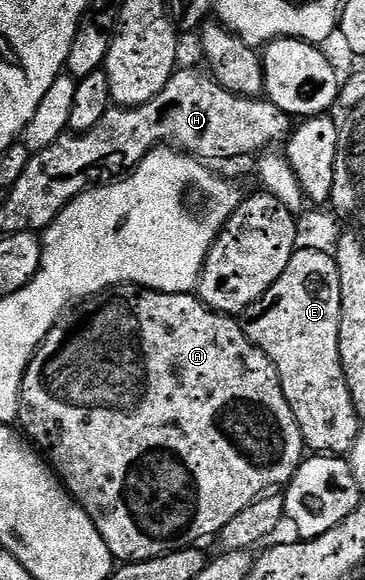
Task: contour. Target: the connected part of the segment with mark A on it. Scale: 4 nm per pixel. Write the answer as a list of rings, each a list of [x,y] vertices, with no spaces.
[[[118,284],[98,296],[90,296],[49,331],[25,371],[17,414],[20,431],[40,449],[53,471],[60,476],[65,489],[73,495],[91,522],[95,522],[103,542],[107,542],[117,562],[150,560],[168,552],[177,552],[180,548],[194,547],[201,542],[197,540],[205,540],[208,536],[216,537],[223,526],[227,526],[235,514],[247,510],[251,502],[270,490],[288,485],[307,452],[295,414],[291,414],[287,398],[283,398],[283,386],[275,366],[263,350],[249,341],[244,327],[234,317],[207,307],[196,295],[157,292],[154,288],[139,288],[135,284]]]

